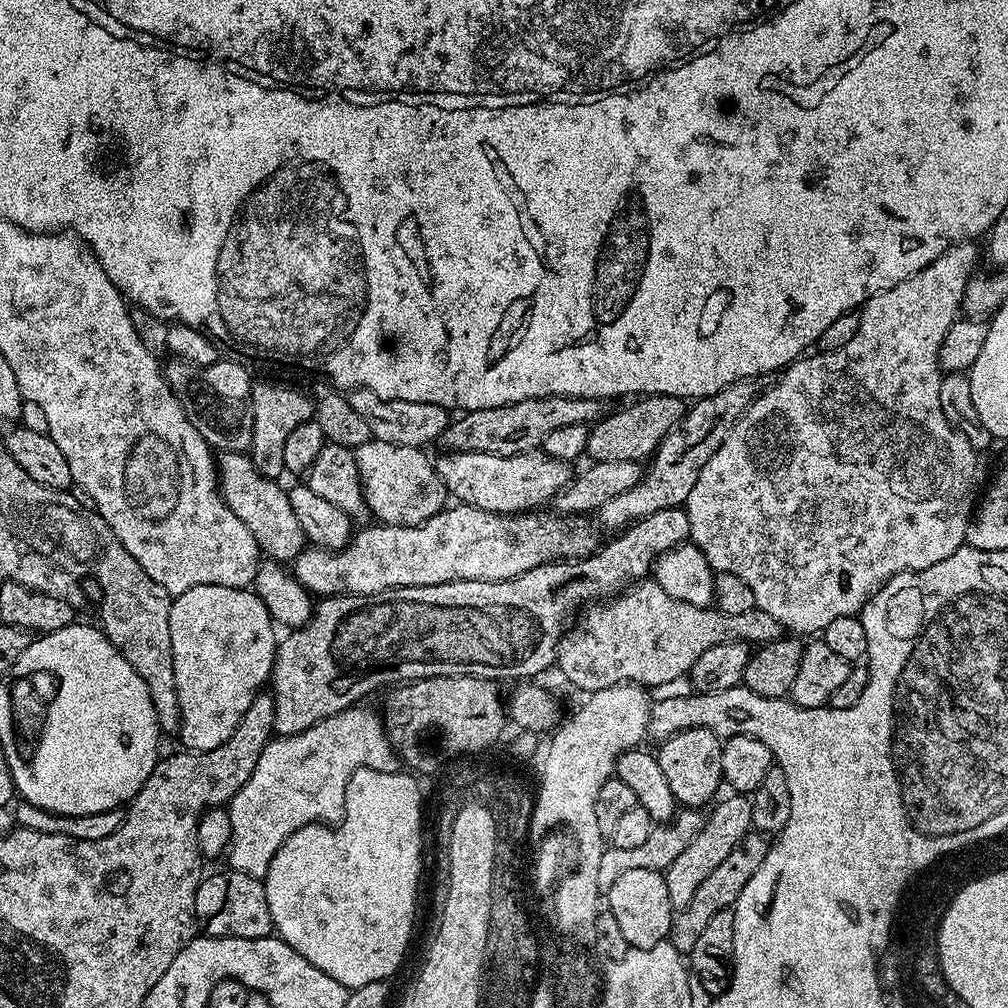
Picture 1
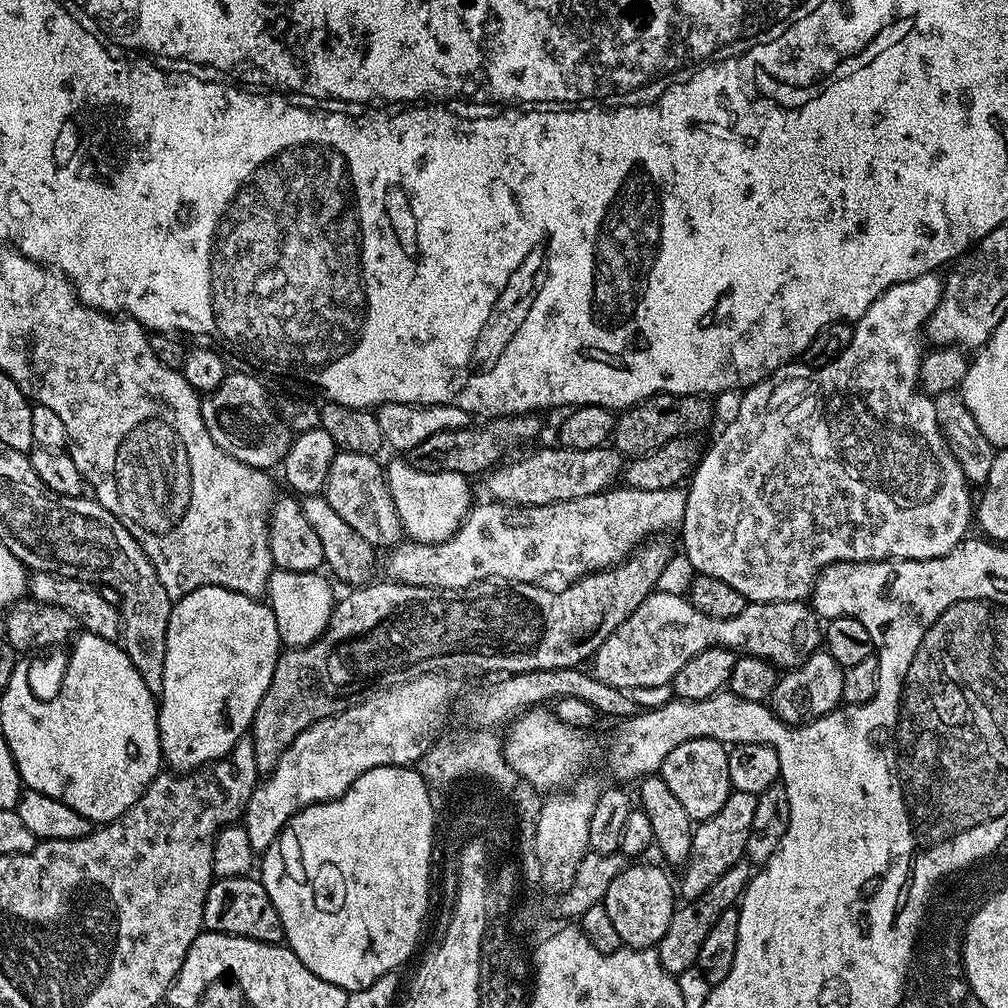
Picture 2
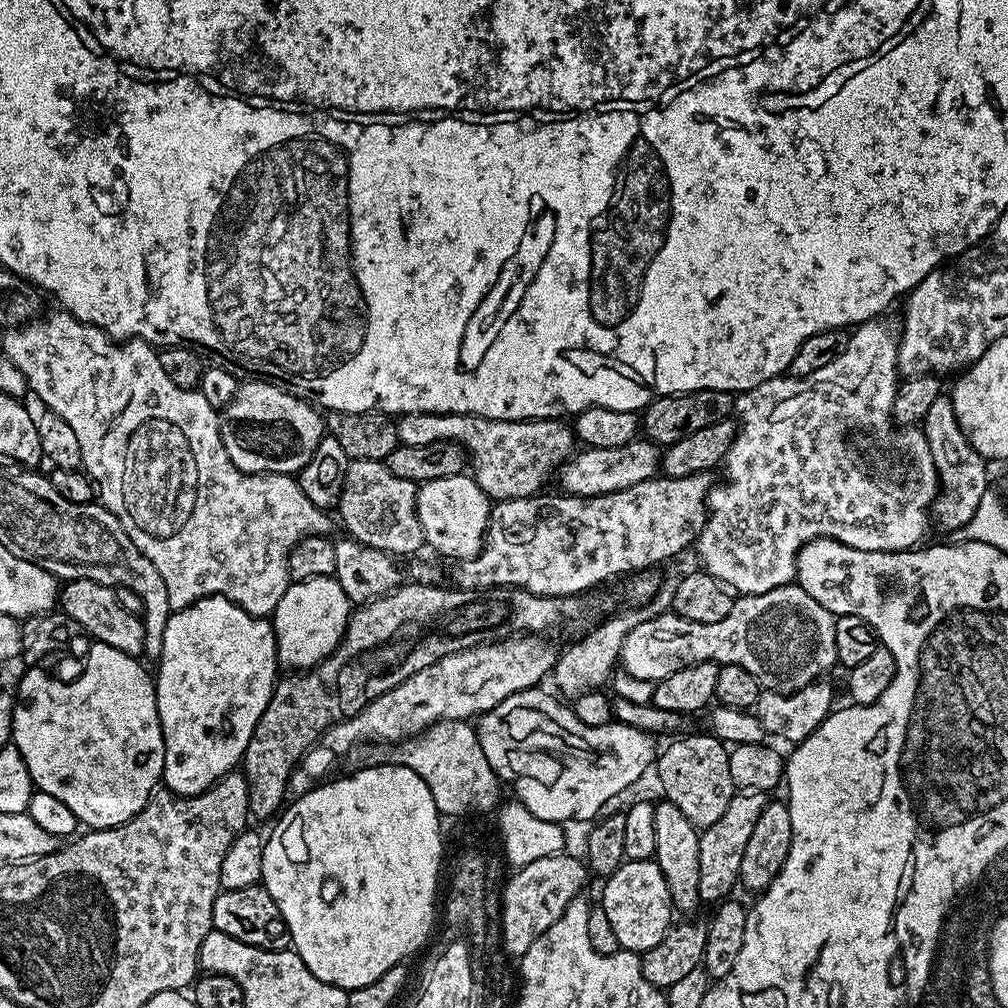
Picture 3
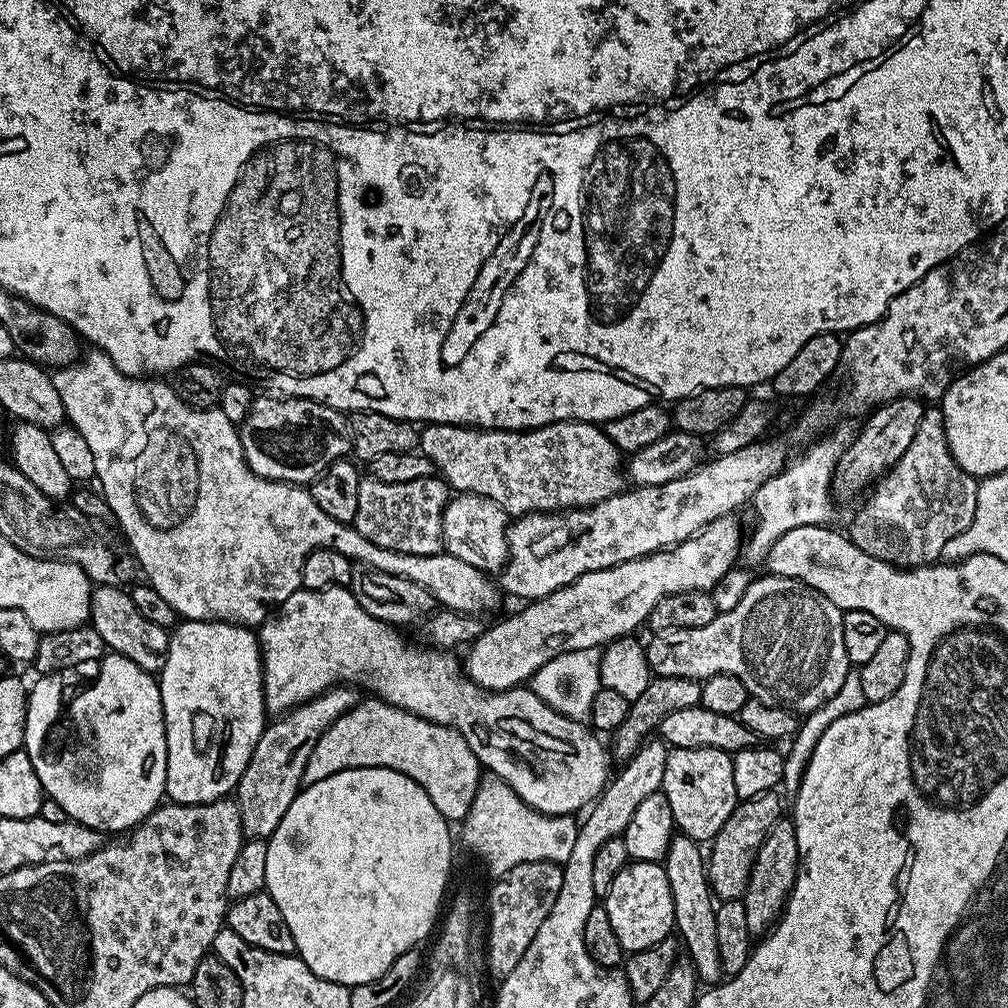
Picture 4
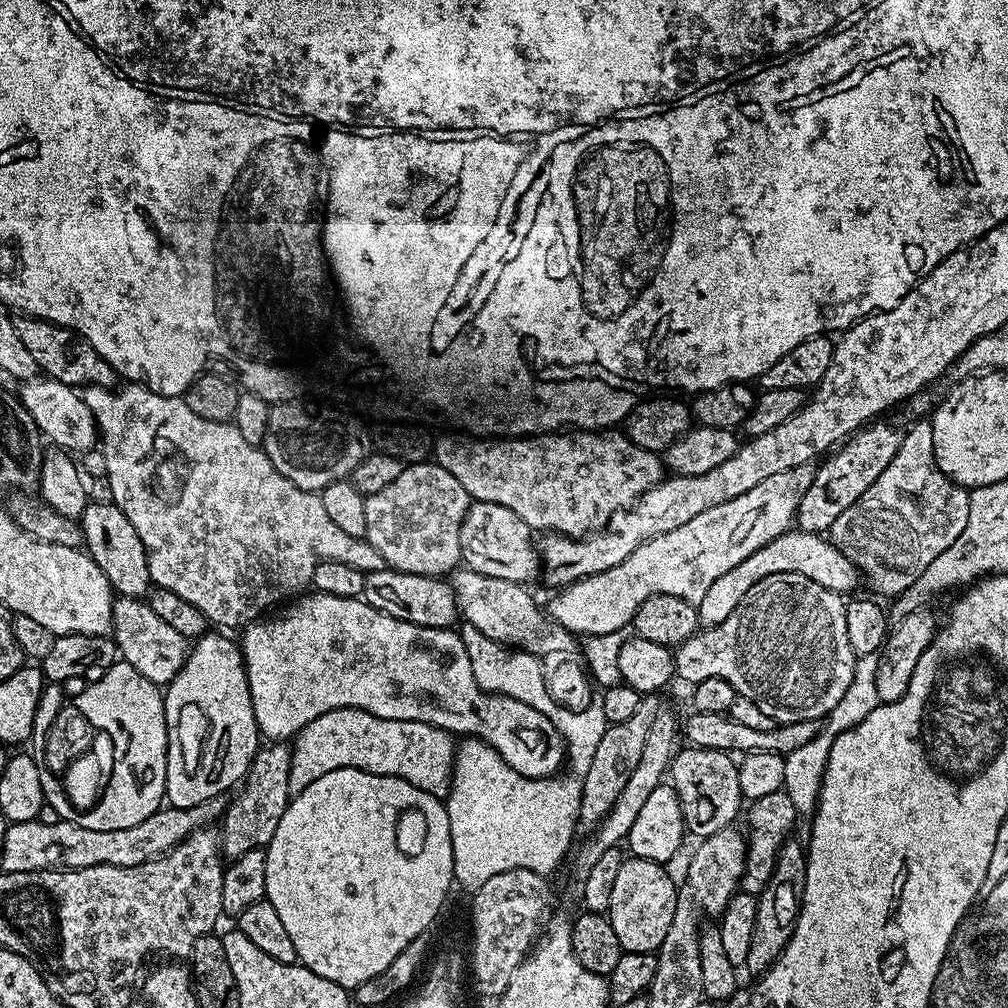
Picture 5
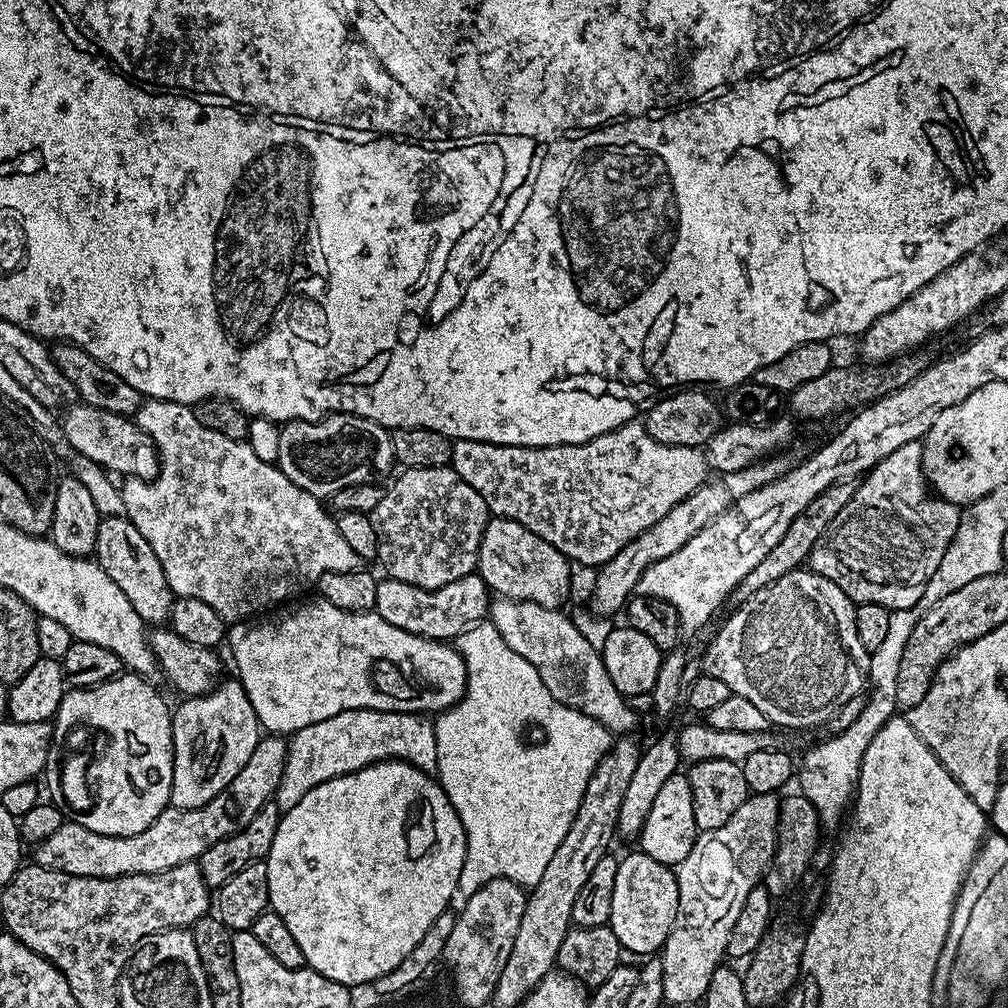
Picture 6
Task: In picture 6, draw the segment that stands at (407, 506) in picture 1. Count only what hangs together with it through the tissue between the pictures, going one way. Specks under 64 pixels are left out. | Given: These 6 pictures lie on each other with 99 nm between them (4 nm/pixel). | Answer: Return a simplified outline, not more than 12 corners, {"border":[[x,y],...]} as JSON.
{"border":[[489,519],[478,575],[497,597],[560,608],[571,567],[517,520]]}

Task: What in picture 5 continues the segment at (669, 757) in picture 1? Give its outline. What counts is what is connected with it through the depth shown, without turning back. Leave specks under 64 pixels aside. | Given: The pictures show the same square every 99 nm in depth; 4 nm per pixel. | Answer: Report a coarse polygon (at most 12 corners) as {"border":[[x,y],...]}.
{"border":[[684,746],[670,783],[684,826],[718,834],[740,812],[727,751]]}

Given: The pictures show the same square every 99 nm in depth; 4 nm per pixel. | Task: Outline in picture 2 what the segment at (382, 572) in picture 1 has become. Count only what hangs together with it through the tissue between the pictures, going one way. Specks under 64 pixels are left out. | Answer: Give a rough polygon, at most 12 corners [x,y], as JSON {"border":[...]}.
{"border":[[613,486],[477,503],[437,544],[391,549],[398,584],[580,580],[681,527],[687,491]]}

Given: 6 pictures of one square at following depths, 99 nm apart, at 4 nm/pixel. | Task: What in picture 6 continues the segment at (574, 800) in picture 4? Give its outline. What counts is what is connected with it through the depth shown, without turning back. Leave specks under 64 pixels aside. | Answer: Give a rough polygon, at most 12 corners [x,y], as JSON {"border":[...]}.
{"border":[[313,598],[227,629],[265,733],[439,714],[460,652]]}

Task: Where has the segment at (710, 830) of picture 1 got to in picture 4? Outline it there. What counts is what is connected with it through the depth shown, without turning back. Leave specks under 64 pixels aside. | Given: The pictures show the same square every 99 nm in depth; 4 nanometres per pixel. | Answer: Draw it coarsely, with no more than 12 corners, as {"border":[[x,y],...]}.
{"border":[[779,791],[740,800],[706,852],[717,901],[739,900]]}

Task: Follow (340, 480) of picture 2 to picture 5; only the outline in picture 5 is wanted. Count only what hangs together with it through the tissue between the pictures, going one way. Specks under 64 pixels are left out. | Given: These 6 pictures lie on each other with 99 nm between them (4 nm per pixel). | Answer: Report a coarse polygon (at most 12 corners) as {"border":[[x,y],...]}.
{"border":[[435,462],[366,499],[366,539],[398,572],[462,564],[468,492]]}

